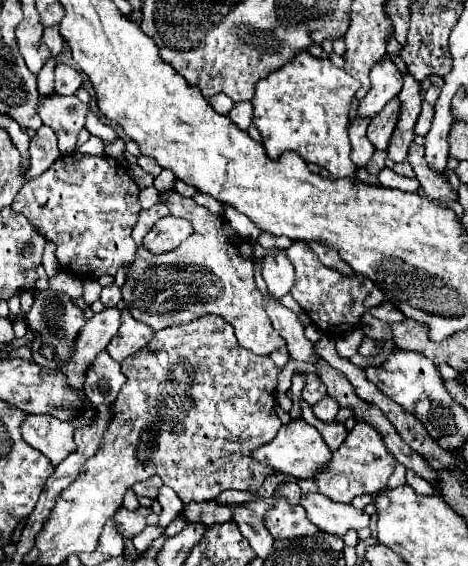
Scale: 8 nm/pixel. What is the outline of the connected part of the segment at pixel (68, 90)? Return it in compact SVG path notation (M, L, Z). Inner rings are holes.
M56 64L56 86L54 86L54 90L58 94L64 94L64 96L76 94L80 84L82 84L80 72L76 72L68 64Z

